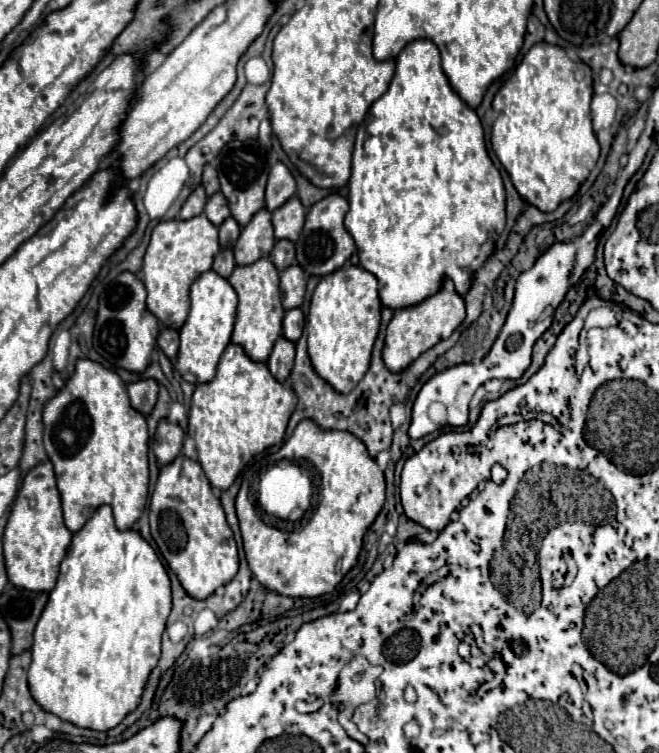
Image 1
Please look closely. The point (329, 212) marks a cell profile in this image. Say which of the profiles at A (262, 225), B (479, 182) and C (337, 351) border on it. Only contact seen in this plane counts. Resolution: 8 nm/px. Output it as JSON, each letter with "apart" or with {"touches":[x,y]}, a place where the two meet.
{"A":"apart","B":{"touches":[346,228]},"C":{"touches":[335,271]}}

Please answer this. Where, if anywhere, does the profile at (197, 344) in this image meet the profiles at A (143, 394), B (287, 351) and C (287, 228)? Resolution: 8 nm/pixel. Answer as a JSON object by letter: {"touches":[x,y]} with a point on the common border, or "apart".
{"A":"apart","B":"apart","C":"apart"}

